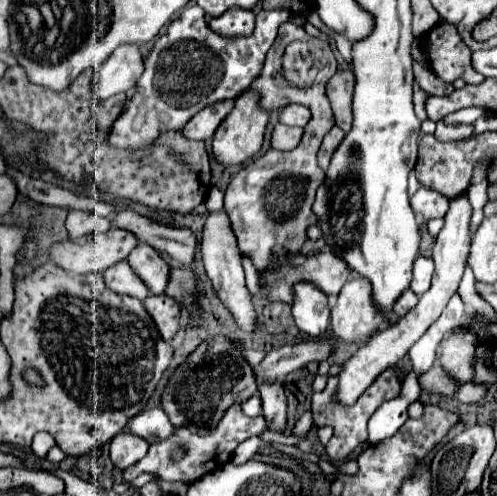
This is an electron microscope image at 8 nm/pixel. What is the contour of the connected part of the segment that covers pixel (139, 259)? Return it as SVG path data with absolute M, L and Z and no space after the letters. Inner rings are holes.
M143 243L131 251L127 261L131 269L145 281L153 295L161 295L165 291L169 283L169 265L159 251Z

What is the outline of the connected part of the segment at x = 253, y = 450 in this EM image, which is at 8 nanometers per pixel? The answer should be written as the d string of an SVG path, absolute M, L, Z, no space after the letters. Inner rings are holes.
M259 435L253 436L238 445L232 455L231 462L236 465L243 464L249 459L253 459L260 448L269 445L269 443L262 441Z

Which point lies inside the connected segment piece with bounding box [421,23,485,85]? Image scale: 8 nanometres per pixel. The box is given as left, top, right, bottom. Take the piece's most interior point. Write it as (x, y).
(448, 56)

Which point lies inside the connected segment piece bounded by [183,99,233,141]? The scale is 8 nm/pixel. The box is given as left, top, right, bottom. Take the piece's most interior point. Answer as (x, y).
(202, 126)

